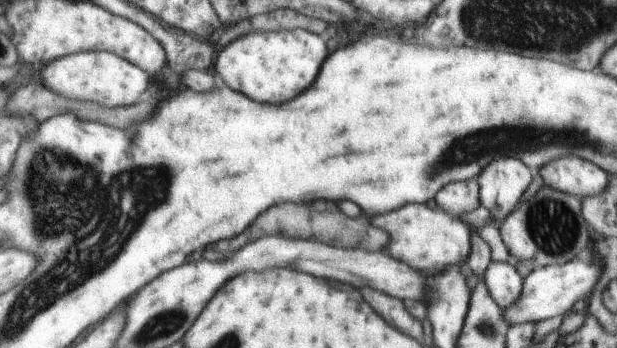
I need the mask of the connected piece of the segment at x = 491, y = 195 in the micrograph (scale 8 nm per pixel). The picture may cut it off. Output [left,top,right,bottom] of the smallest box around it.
[476,157,534,226]

